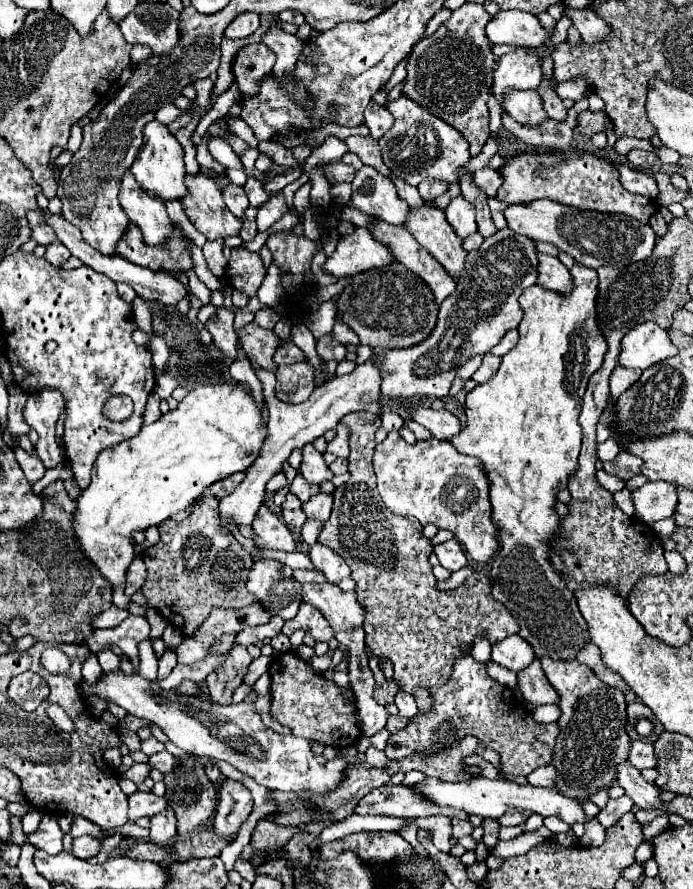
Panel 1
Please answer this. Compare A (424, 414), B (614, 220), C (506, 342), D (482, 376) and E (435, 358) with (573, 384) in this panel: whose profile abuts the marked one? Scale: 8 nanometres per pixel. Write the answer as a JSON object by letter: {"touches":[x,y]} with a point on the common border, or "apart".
{"A":{"touches":[455,434]},"B":{"touches":[586,266]},"C":{"touches":[515,345]},"D":{"touches":[494,374]},"E":{"touches":[520,304]}}

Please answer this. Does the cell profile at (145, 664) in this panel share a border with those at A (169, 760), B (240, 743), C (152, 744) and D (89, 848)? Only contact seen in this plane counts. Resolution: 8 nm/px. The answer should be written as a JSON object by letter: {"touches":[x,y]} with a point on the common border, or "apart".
{"A":"apart","B":{"touches":[145,678]},"C":"apart","D":"apart"}

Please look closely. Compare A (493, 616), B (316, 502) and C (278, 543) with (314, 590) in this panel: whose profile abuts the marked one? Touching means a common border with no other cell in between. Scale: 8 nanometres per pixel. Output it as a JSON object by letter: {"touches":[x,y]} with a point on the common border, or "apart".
{"A":{"touches":[361,606]},"B":"apart","C":"apart"}

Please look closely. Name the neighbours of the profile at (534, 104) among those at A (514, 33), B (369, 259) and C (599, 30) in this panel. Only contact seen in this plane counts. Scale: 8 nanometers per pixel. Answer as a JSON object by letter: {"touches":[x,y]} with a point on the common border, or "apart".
{"A":"apart","B":"apart","C":"apart"}

